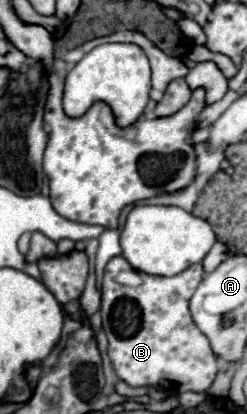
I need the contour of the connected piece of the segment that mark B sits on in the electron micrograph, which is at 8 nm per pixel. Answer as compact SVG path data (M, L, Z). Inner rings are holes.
M122 256L112 258L106 266L106 274L102 282L102 308L100 308L102 328L108 336L108 356L112 360L116 376L130 386L154 386L154 388L170 390L170 396L182 392L208 392L218 372L218 358L212 352L208 338L192 322L188 310L188 300L204 276L202 264L192 264L184 272L170 278L146 274L144 282L136 288L122 286L116 282L118 272L128 268L130 264Z

